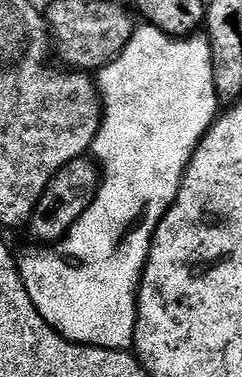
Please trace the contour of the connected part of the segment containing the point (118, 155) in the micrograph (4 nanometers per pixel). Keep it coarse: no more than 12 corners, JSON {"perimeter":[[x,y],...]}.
{"perimeter":[[211,44],[98,72],[95,200],[17,266],[86,347],[135,341],[151,238],[220,114]]}

